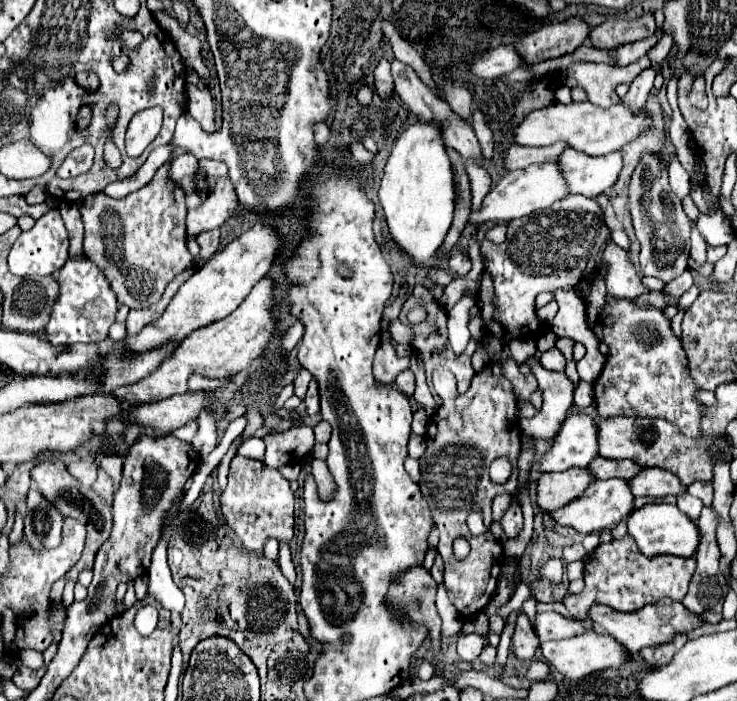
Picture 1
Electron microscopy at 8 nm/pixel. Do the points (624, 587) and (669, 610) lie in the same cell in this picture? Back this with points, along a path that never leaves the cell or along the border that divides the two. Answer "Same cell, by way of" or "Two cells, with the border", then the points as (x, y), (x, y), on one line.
Two cells, with the border (591, 608), (594, 604), (598, 603), (611, 606), (620, 612), (633, 612), (634, 610), (645, 608), (647, 605), (655, 604), (664, 598), (682, 601)

